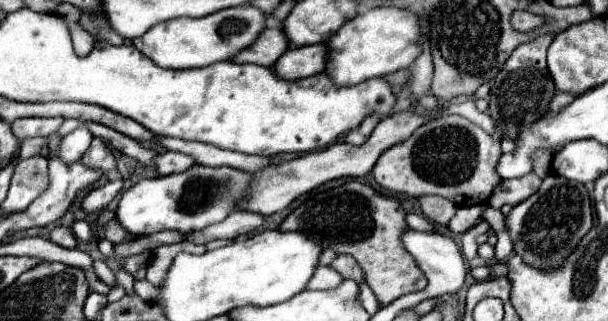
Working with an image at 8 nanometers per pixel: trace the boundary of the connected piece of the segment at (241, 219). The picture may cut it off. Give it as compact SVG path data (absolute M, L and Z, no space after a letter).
M235 211L225 221L217 223L217 225L211 225L211 227L207 227L203 231L189 233L187 239L193 241L193 243L203 243L203 245L207 241L213 241L213 239L235 239L239 235L255 231L263 223L263 219L265 219L265 215L261 215L261 213Z

